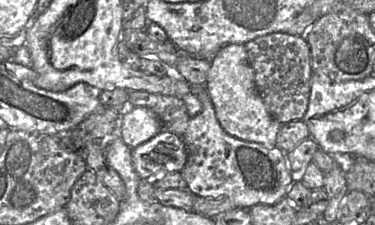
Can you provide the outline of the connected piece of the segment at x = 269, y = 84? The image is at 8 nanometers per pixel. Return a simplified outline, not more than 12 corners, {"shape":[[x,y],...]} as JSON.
{"shape":[[305,37],[245,46],[257,90],[282,125],[302,120],[313,75]]}

